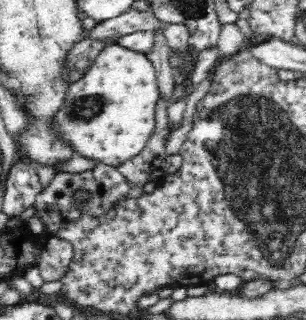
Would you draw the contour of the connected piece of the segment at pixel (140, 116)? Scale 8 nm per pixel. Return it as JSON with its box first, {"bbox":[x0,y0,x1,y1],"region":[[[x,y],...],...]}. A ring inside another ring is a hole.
{"bbox":[59,43,160,167],"region":[[[119,43],[107,45],[86,75],[71,87],[69,104],[59,121],[83,157],[118,167],[141,152],[157,123],[160,93],[154,63],[145,53]]]}

